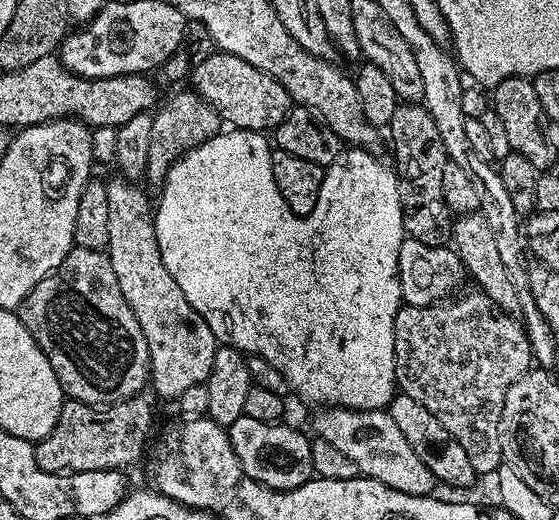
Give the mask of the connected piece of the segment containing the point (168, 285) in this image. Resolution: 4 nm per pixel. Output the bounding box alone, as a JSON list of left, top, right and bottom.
[105,178,217,402]

